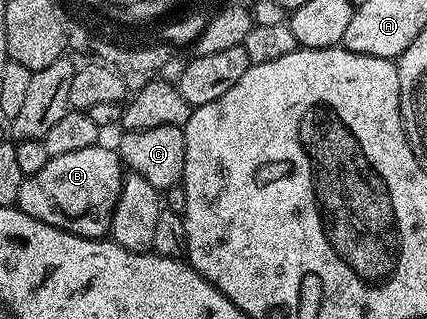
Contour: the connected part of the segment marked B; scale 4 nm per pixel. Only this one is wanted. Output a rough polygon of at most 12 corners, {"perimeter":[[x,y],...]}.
{"perimeter":[[97,144],[25,175],[16,205],[105,239],[124,167]]}

